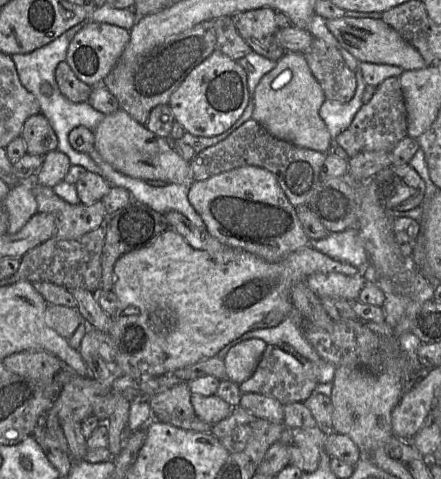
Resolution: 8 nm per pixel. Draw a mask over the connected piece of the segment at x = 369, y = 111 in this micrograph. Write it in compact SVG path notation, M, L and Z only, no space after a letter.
M390 77L376 87L371 100L361 106L350 126L336 138L349 158L367 151L391 153L407 137L407 111L399 77Z

